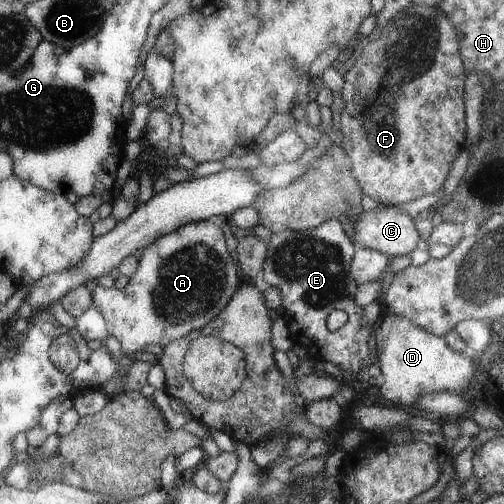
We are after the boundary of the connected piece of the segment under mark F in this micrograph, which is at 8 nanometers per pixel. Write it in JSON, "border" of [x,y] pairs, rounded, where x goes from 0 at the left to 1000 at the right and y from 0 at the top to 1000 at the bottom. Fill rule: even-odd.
{"border":[[[819,8],[792,20],[760,56],[752,67],[752,75],[740,83],[728,81],[722,89],[712,115],[700,123],[700,131],[681,147],[683,167],[675,187],[681,198],[681,214],[675,224],[673,262],[679,268],[673,292],[688,306],[688,317],[696,325],[696,345],[716,377],[718,389],[736,393],[746,409],[780,409],[804,403],[813,397],[829,395],[841,387],[859,387],[871,373],[877,373],[885,353],[891,329],[899,321],[899,313],[907,310],[907,302],[915,298],[915,286],[923,282],[923,246],[919,246],[919,155],[923,155],[923,135],[911,107],[911,79],[903,71],[903,52],[895,48],[895,40],[887,36],[887,28],[871,24],[859,12],[843,12],[843,8]],[[780,135],[827,135],[823,143],[812,143],[808,151],[792,151],[796,159],[780,167]]]}

